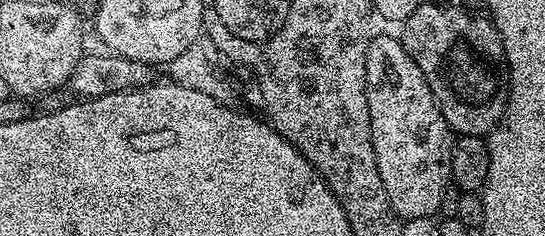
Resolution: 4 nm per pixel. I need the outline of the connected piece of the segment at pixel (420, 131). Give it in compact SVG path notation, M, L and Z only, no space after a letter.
M373 36L369 40L366 83L374 159L378 159L378 175L382 175L382 187L386 187L390 207L401 219L435 218L441 212L444 192L450 189L454 134L418 63L410 59L399 36Z

